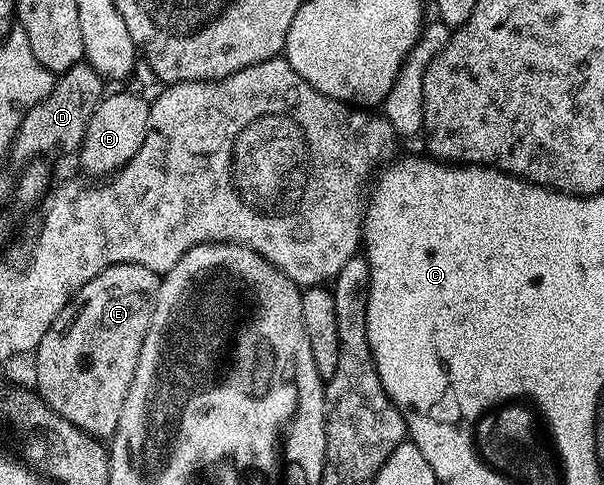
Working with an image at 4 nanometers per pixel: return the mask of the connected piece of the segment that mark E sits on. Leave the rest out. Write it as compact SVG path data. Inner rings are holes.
M116 265L107 267L91 283L87 283L73 296L72 301L51 323L47 335L37 345L37 385L36 392L45 404L51 406L58 415L67 419L77 429L98 439L112 438L119 427L119 414L123 411L123 399L131 379L135 379L135 367L147 327L153 314L153 299L157 295L158 274L147 267L138 265Z

